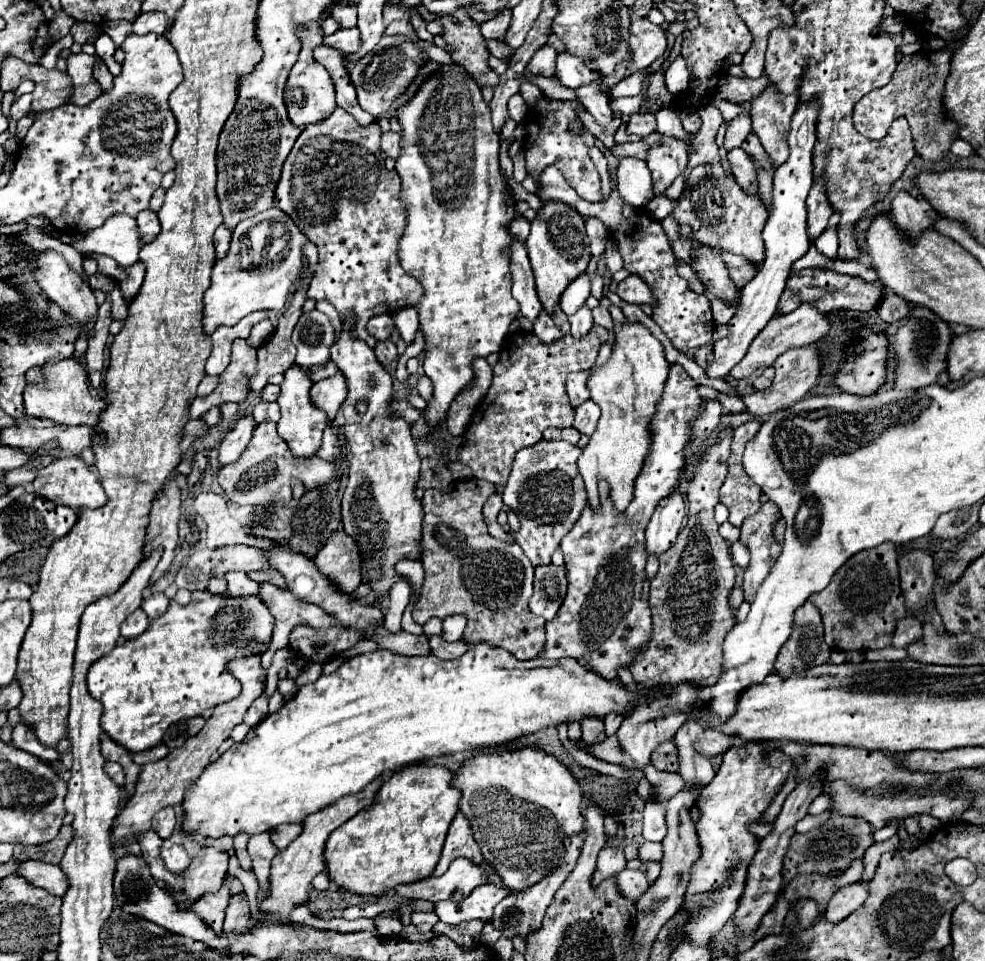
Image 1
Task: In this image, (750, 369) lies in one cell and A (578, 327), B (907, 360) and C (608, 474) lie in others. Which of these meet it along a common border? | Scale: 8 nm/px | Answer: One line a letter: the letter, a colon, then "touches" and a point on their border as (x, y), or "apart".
A: apart
B: apart
C: apart

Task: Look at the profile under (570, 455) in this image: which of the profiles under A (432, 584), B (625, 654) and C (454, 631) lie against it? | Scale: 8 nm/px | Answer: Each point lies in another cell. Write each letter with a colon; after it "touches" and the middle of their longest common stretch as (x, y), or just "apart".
A: touches (525, 554)
B: touches (572, 526)
C: apart

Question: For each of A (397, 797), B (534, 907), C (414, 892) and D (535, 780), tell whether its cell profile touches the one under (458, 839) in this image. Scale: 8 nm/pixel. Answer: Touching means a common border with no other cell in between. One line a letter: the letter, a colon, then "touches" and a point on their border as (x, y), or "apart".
A: touches (443, 842)
B: apart
C: touches (454, 860)
D: touches (472, 834)

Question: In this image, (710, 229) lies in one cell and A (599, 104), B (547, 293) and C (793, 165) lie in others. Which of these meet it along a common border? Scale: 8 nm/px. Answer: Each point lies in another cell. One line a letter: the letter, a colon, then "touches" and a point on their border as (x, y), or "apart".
A: apart
B: apart
C: touches (763, 240)

